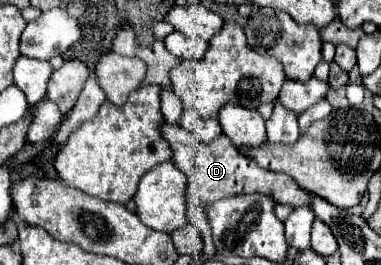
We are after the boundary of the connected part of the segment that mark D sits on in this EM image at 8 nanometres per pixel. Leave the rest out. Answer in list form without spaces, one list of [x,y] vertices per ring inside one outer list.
[[[163,120],[161,124],[161,134],[173,150],[173,156],[171,156],[173,164],[179,166],[179,170],[187,176],[187,188],[185,188],[187,200],[193,198],[193,202],[199,204],[203,210],[209,208],[215,200],[235,196],[235,194],[255,194],[255,192],[267,194],[279,204],[289,204],[295,208],[311,206],[311,194],[303,190],[291,176],[283,172],[265,170],[255,160],[239,154],[239,150],[235,150],[235,146],[225,134],[205,144],[199,138],[195,138],[195,134],[185,130],[181,124],[175,126],[175,124],[169,124],[167,120]]]

